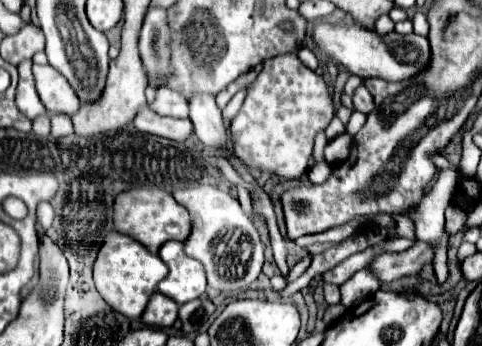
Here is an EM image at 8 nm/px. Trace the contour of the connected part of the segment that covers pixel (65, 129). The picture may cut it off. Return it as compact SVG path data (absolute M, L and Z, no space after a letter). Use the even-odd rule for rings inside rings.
M65 114L51 116L51 136L53 138L63 138L63 136L69 136L69 134L73 134L71 118L65 116Z

